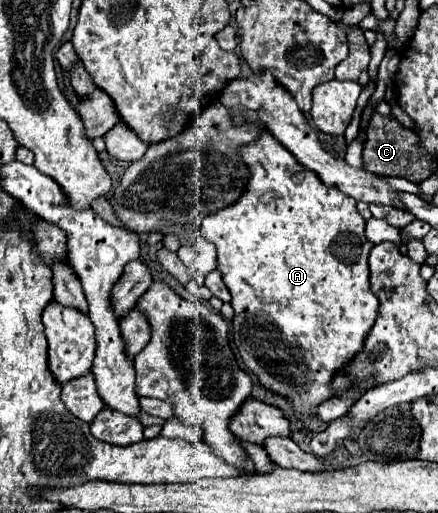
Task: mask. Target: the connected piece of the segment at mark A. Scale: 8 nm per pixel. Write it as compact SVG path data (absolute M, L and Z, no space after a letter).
M262 130L258 134L258 138L252 140L252 144L244 144L238 150L240 158L244 160L244 164L250 168L250 180L248 186L244 188L244 194L238 198L236 204L226 206L220 212L208 214L201 223L200 233L208 242L212 242L218 250L218 270L224 276L224 284L228 286L230 294L232 294L232 306L234 306L234 342L238 346L240 356L244 358L244 364L260 378L260 382L270 388L272 392L288 398L294 406L296 412L300 412L302 416L316 416L316 406L328 398L332 398L334 394L328 388L330 378L334 376L334 372L340 370L340 366L344 366L356 352L362 350L364 346L364 338L368 336L370 328L374 326L374 320L378 316L378 298L374 298L372 290L370 290L370 282L368 282L368 254L372 244L368 242L366 234L364 234L364 218L358 214L356 210L356 200L348 198L346 194L342 194L340 190L336 190L336 186L324 186L324 182L320 182L320 178L316 178L316 174L312 174L312 170L300 166L300 162L296 162L294 154L288 152L268 130Z

